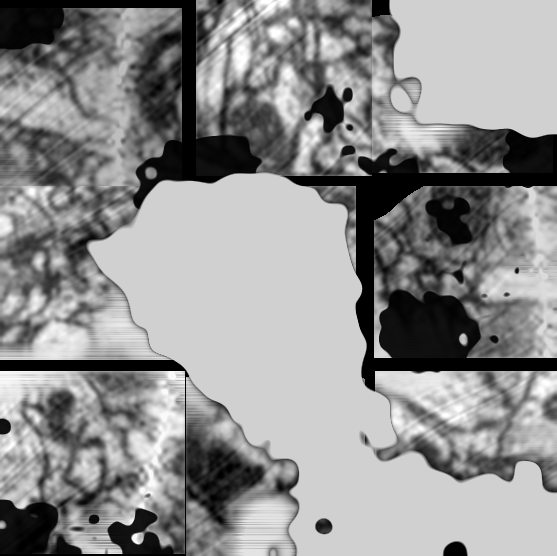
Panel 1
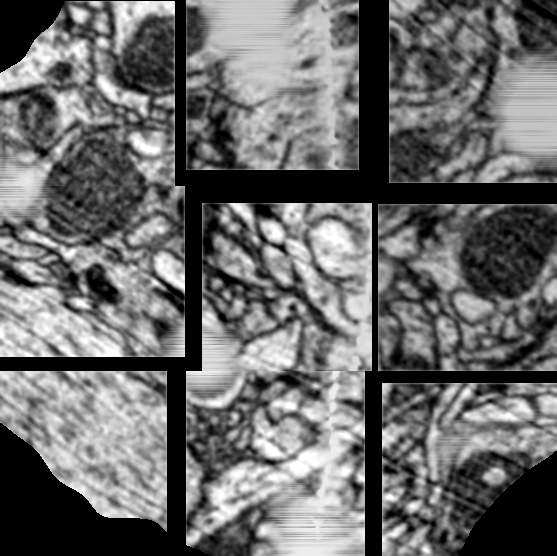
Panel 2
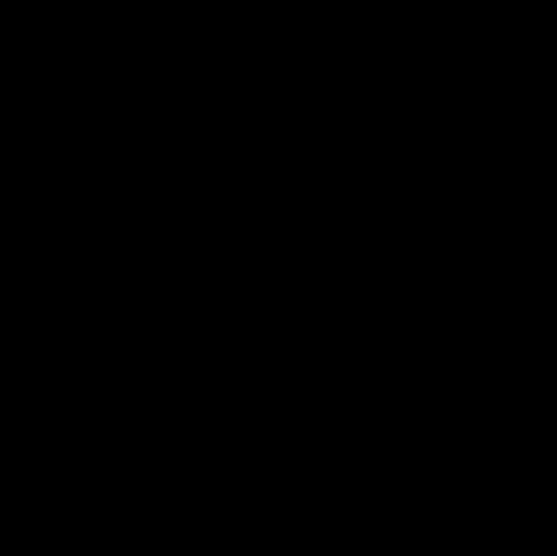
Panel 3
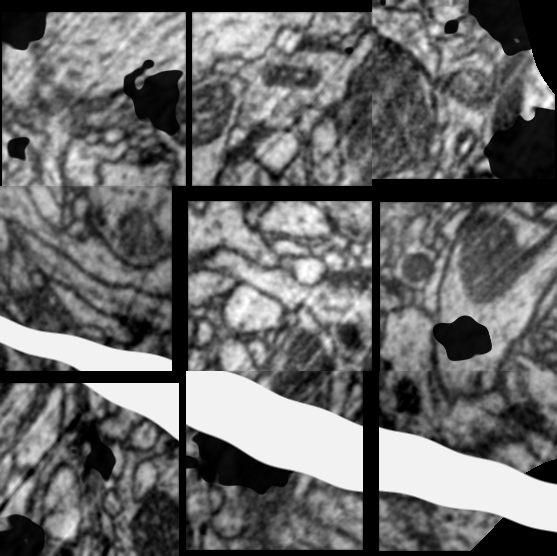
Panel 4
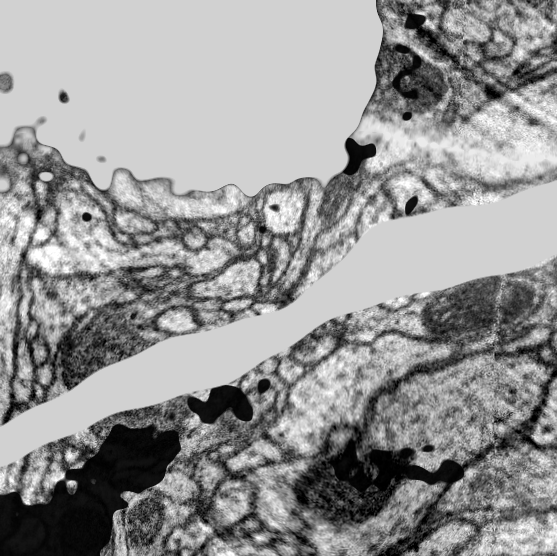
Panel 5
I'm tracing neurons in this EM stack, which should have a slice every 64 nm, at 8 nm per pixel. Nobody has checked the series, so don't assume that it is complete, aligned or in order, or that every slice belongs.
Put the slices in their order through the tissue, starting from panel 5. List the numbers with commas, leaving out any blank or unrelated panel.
5, 1, 2, 4

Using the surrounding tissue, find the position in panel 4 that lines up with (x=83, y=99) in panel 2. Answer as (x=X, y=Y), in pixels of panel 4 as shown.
(x=474, y=144)

